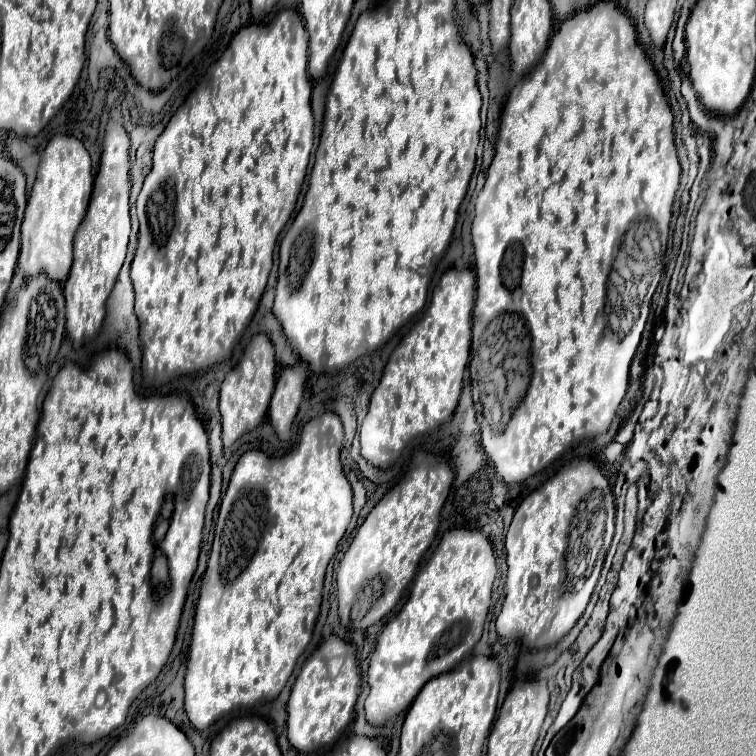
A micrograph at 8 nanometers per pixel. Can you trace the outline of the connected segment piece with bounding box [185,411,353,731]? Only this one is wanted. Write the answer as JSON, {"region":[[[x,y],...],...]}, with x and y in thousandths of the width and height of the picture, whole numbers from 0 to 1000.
{"region":[[[433,544],[433,546],[403,560],[403,565],[398,567],[393,591],[385,599],[380,599],[377,604],[358,607],[358,604],[348,602],[345,597],[327,597],[313,610],[308,628],[306,628],[306,636],[303,636],[303,644],[300,644],[300,652],[298,652],[295,665],[290,671],[290,687],[284,694],[284,713],[282,713],[282,724],[276,731],[274,755],[271,755],[269,769],[266,769],[266,787],[263,787],[261,806],[258,806],[258,824],[255,824],[253,853],[250,853],[250,874],[247,874],[247,890],[245,890],[245,940],[247,940],[247,948],[258,964],[263,964],[263,967],[274,964],[279,956],[284,956],[295,943],[306,940],[308,935],[335,933],[348,922],[364,925],[372,917],[372,911],[377,909],[380,898],[385,896],[396,866],[403,861],[406,851],[411,848],[411,837],[414,837],[414,829],[417,829],[417,821],[422,813],[422,803],[425,803],[430,753],[433,753],[438,737],[443,734],[446,721],[448,721],[454,705],[459,702],[459,694],[462,694],[464,681],[467,681],[464,642],[462,642],[462,636],[454,626],[454,618],[451,618],[451,610],[448,610],[451,586],[454,586],[451,554],[448,554],[448,549]]]}

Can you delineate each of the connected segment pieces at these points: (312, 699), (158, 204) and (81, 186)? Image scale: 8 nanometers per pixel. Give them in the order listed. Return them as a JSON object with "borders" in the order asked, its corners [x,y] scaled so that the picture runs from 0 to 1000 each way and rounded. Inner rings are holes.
{"borders":[[[[435,843],[433,848],[425,851],[425,856],[406,872],[406,877],[398,882],[398,890],[390,898],[390,906],[385,911],[385,922],[380,930],[380,975],[382,983],[396,993],[396,996],[411,996],[419,988],[438,983],[464,954],[467,938],[475,922],[475,882],[472,882],[472,869],[470,869],[470,856],[451,848],[448,843]],[[454,866],[454,882],[446,888],[446,893],[435,893],[435,877],[438,869],[451,869]]],[[[374,12],[356,33],[327,33],[311,44],[311,49],[306,52],[303,62],[295,67],[290,81],[278,89],[245,136],[224,157],[218,173],[210,179],[202,197],[200,229],[192,234],[189,250],[179,266],[184,290],[184,324],[173,351],[173,369],[179,377],[179,417],[187,430],[184,448],[189,467],[187,509],[189,513],[192,504],[210,507],[231,496],[255,493],[263,488],[274,488],[284,480],[292,480],[306,467],[311,451],[316,451],[321,435],[329,430],[340,409],[340,401],[351,385],[356,358],[361,353],[364,319],[390,276],[393,258],[403,237],[414,194],[414,152],[409,131],[411,131],[411,110],[406,102],[406,41],[401,36],[401,25],[390,12]]],[[[73,179],[54,205],[49,237],[38,255],[36,279],[28,298],[25,356],[33,366],[60,358],[73,372],[89,369],[97,343],[97,311],[115,279],[120,250],[120,208],[110,189],[91,179]]]]}

